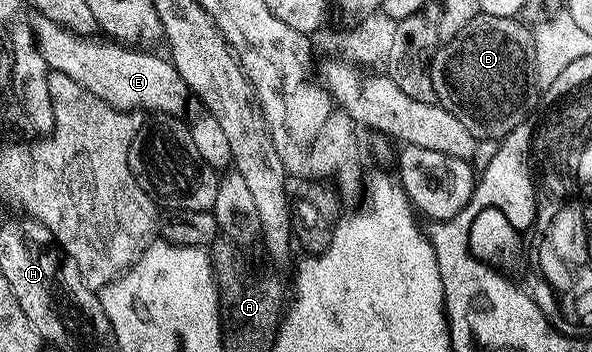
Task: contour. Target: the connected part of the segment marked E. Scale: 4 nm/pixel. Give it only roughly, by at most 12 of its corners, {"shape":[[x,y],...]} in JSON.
{"shape":[[46,17],[31,25],[52,72],[117,109],[184,114],[168,56]]}

